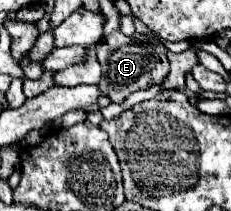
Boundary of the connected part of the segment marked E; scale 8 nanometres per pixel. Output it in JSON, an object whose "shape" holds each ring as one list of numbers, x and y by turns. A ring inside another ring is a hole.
{"shape":[[117,30,105,36,103,40,99,40,99,44,95,46,97,60,103,68,101,80,99,80,101,96,107,96,115,104,125,102,125,98,137,90,147,90,155,84,161,84,169,74,169,60,165,56,165,50,167,50,165,44,161,44,153,36,141,36,141,38,143,40,135,40,135,38,127,40,127,36,123,36]]}

